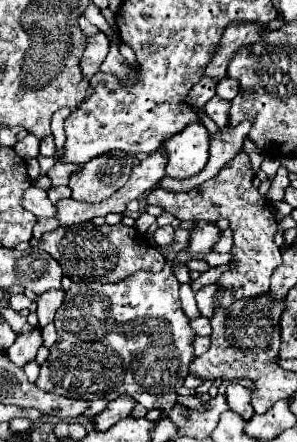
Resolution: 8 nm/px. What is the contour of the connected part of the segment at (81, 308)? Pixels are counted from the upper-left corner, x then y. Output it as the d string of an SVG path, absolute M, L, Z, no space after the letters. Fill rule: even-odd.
M198 220L194 222L194 228L190 230L190 240L188 240L188 246L180 252L176 252L176 262L166 262L166 266L160 270L160 272L136 272L134 276L126 278L126 280L120 280L120 282L84 282L84 284L72 284L70 290L66 290L66 298L64 298L64 304L58 308L56 312L56 318L54 318L54 324L56 324L56 330L58 330L58 340L56 344L50 348L50 356L46 358L46 362L40 366L40 376L36 380L36 386L44 392L52 392L56 390L56 394L62 394L62 396L68 396L68 398L82 398L82 400L98 400L98 398L104 398L104 400L114 400L118 398L120 394L128 394L132 398L136 398L136 402L140 402L144 408L158 408L158 410L164 410L164 414L168 414L172 410L172 406L176 404L176 392L184 386L184 378L188 376L188 362L194 358L194 350L192 350L192 338L194 338L194 332L192 328L188 326L188 316L184 314L182 306L180 306L179 296L179 283L176 283L176 276L174 276L174 266L182 264L186 266L196 254L198 256L204 256L208 254L214 244L220 240L220 228L214 224L214 222L206 222L206 220Z

